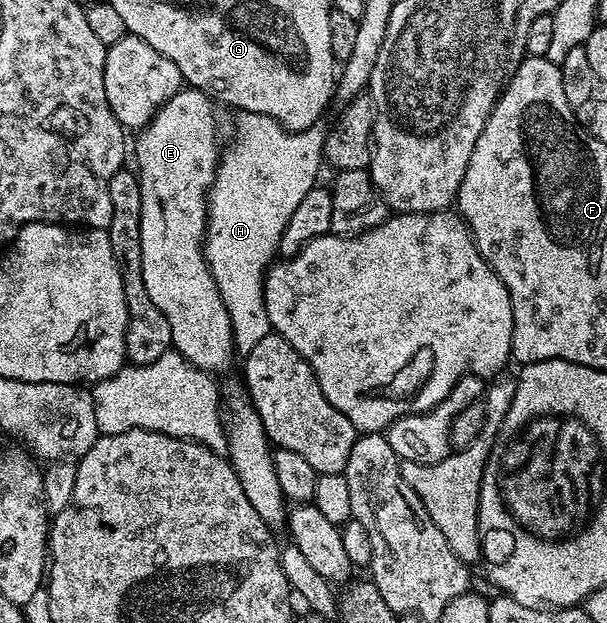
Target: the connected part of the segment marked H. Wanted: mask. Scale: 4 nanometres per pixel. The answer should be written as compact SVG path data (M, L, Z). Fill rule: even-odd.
M239 111L235 116L238 117L234 120L230 149L221 153L214 185L208 190L204 251L210 273L220 290L220 298L224 298L224 306L232 322L234 347L245 354L256 346L256 342L260 342L260 338L271 335L262 283L266 281L266 269L279 255L280 238L284 234L284 226L288 226L288 218L292 218L304 194L319 183L318 171L324 168L322 147L327 129L317 123L299 132L289 132L283 124L264 114Z

